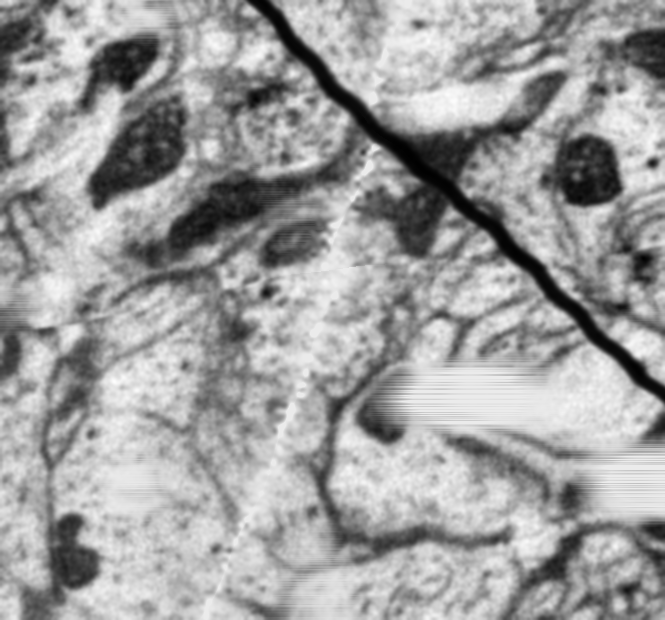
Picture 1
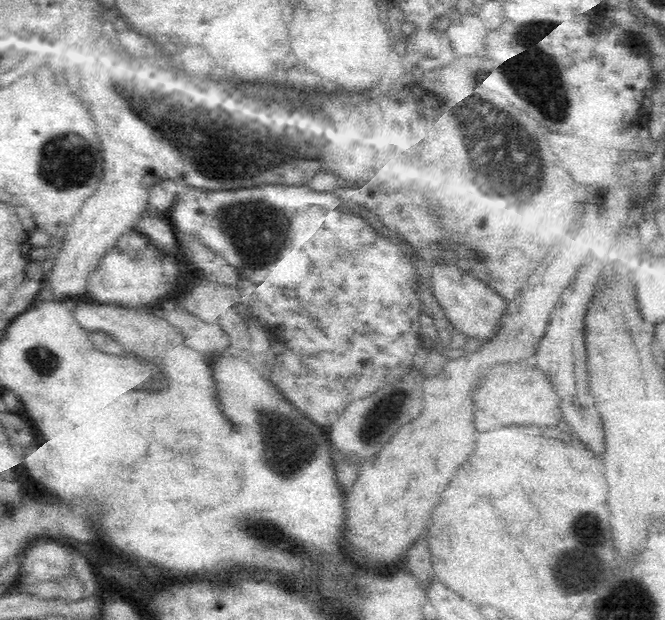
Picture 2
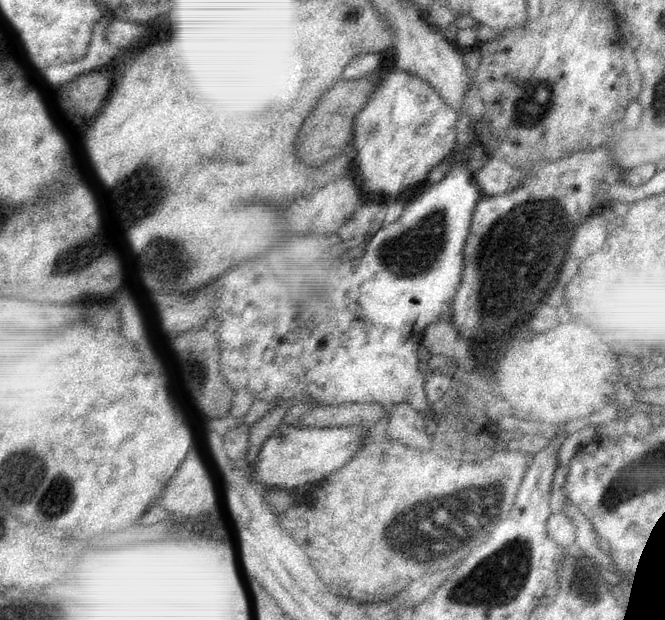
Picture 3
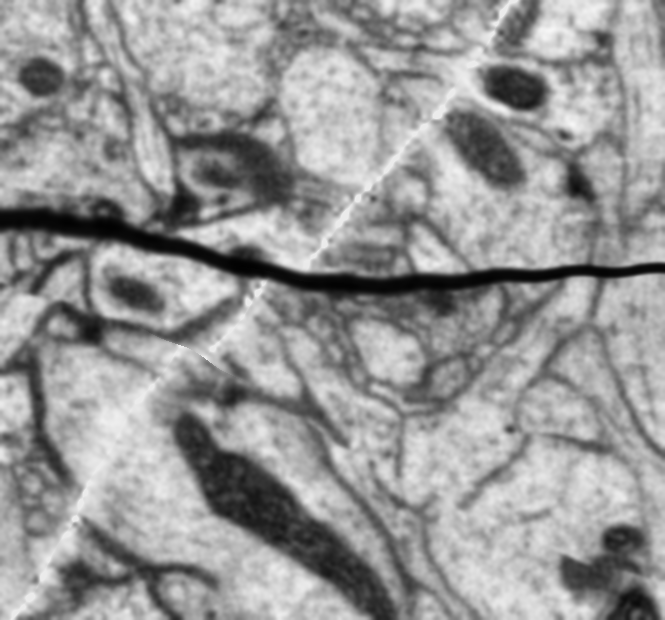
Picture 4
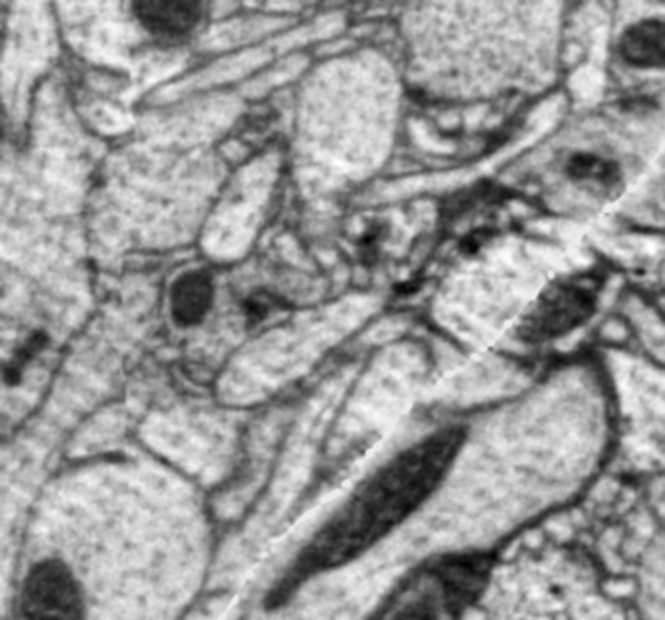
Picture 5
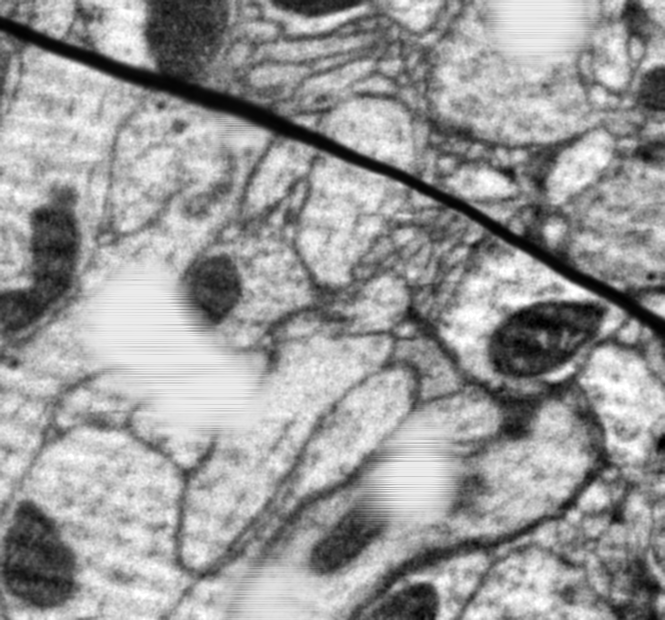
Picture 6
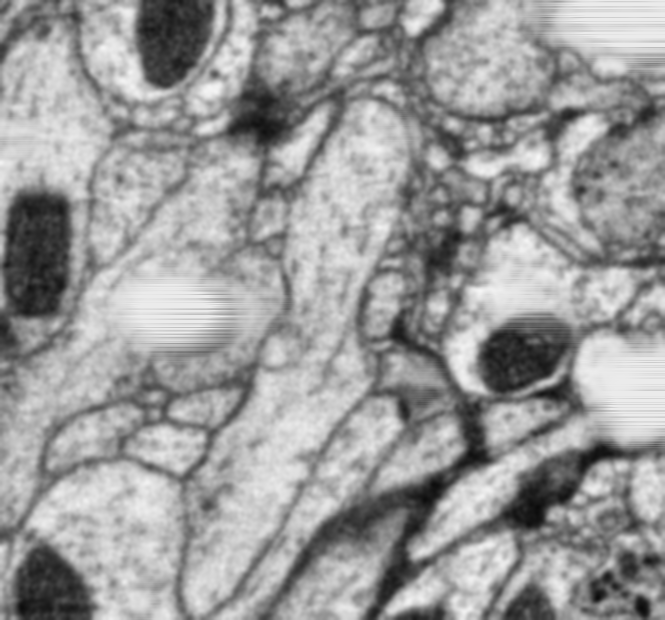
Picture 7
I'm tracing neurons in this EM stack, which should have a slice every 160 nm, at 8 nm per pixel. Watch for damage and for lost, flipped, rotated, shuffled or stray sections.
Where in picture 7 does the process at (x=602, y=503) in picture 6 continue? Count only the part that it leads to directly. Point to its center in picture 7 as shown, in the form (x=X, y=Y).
(x=599, y=480)

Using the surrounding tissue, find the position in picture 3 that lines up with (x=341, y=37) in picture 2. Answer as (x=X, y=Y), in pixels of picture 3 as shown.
(x=581, y=386)

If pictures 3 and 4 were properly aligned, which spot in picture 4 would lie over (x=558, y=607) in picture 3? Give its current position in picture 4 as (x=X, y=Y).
(x=542, y=19)

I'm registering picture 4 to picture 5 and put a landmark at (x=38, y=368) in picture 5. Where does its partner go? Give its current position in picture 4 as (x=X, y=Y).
(x=631, y=354)

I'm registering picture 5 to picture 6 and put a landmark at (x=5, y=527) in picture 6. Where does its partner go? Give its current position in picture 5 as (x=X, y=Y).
(x=17, y=574)

